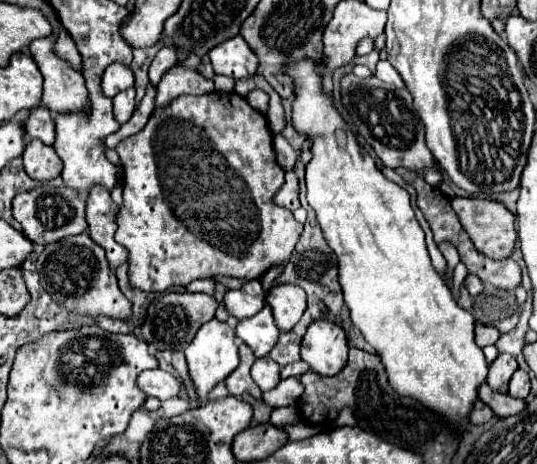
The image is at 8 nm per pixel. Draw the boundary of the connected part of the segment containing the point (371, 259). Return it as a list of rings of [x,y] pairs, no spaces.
[[[300,61],[300,63],[294,63],[288,67],[288,75],[294,77],[294,83],[296,83],[296,101],[292,105],[292,123],[294,127],[304,133],[306,137],[312,139],[312,161],[306,165],[306,189],[308,189],[308,203],[310,207],[316,211],[316,217],[318,217],[318,223],[322,227],[322,233],[324,233],[324,239],[328,241],[328,245],[334,249],[336,257],[338,257],[338,269],[340,269],[340,285],[342,285],[342,291],[344,291],[344,301],[346,301],[346,307],[350,309],[350,319],[352,319],[352,325],[358,327],[364,335],[364,339],[378,351],[378,355],[382,357],[382,363],[386,367],[386,373],[388,373],[388,379],[390,379],[390,385],[398,391],[398,395],[414,395],[414,399],[426,403],[426,407],[430,407],[432,411],[440,411],[440,415],[444,413],[448,419],[454,419],[454,423],[460,425],[466,425],[468,423],[468,415],[472,411],[472,405],[474,401],[478,399],[478,385],[482,385],[486,381],[486,375],[488,375],[488,363],[484,359],[484,353],[482,349],[476,345],[474,341],[474,317],[472,313],[460,309],[450,293],[450,289],[446,287],[446,283],[442,281],[442,277],[434,271],[432,263],[430,263],[430,255],[428,255],[428,249],[426,249],[426,243],[424,243],[424,231],[420,229],[416,217],[414,217],[414,209],[410,207],[410,195],[406,189],[402,189],[400,185],[388,181],[382,171],[376,167],[376,161],[358,145],[354,133],[346,127],[346,123],[342,121],[342,117],[338,115],[338,111],[334,109],[332,105],[332,97],[330,95],[324,95],[322,91],[322,79],[318,77],[318,67],[314,65],[314,61]]]

